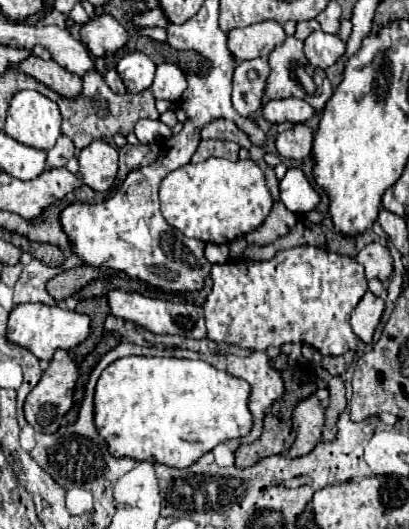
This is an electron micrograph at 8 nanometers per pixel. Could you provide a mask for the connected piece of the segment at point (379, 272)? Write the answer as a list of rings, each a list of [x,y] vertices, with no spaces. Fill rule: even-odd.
[[[377,242],[367,244],[357,256],[355,260],[359,264],[363,264],[365,268],[365,278],[379,278],[381,282],[385,282],[391,274],[393,274],[393,258],[389,254],[387,246],[381,246]]]

